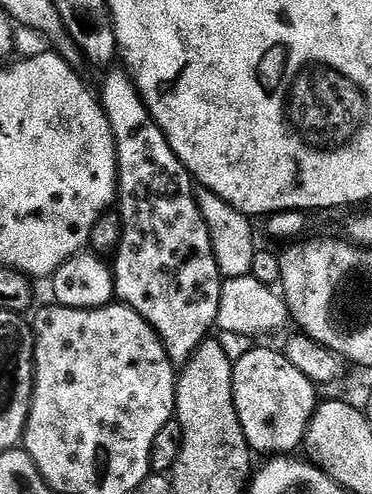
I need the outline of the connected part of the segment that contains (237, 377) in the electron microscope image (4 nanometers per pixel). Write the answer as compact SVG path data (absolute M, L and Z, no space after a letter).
M251 349L234 366L233 399L251 450L267 453L263 455L287 455L298 450L295 448L304 444L317 408L317 386L280 350Z

